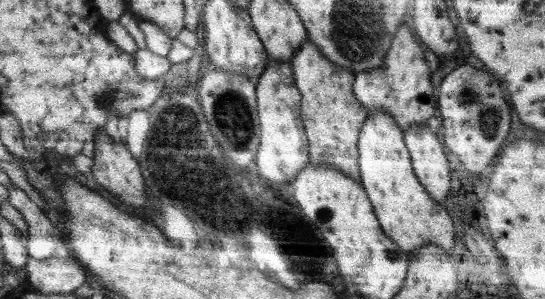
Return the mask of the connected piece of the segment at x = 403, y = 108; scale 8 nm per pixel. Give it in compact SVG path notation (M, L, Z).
M407 24L400 25L395 31L391 47L379 68L355 75L353 92L368 116L374 112L388 112L402 131L411 125L426 124L434 115L437 97L430 80L430 68Z

